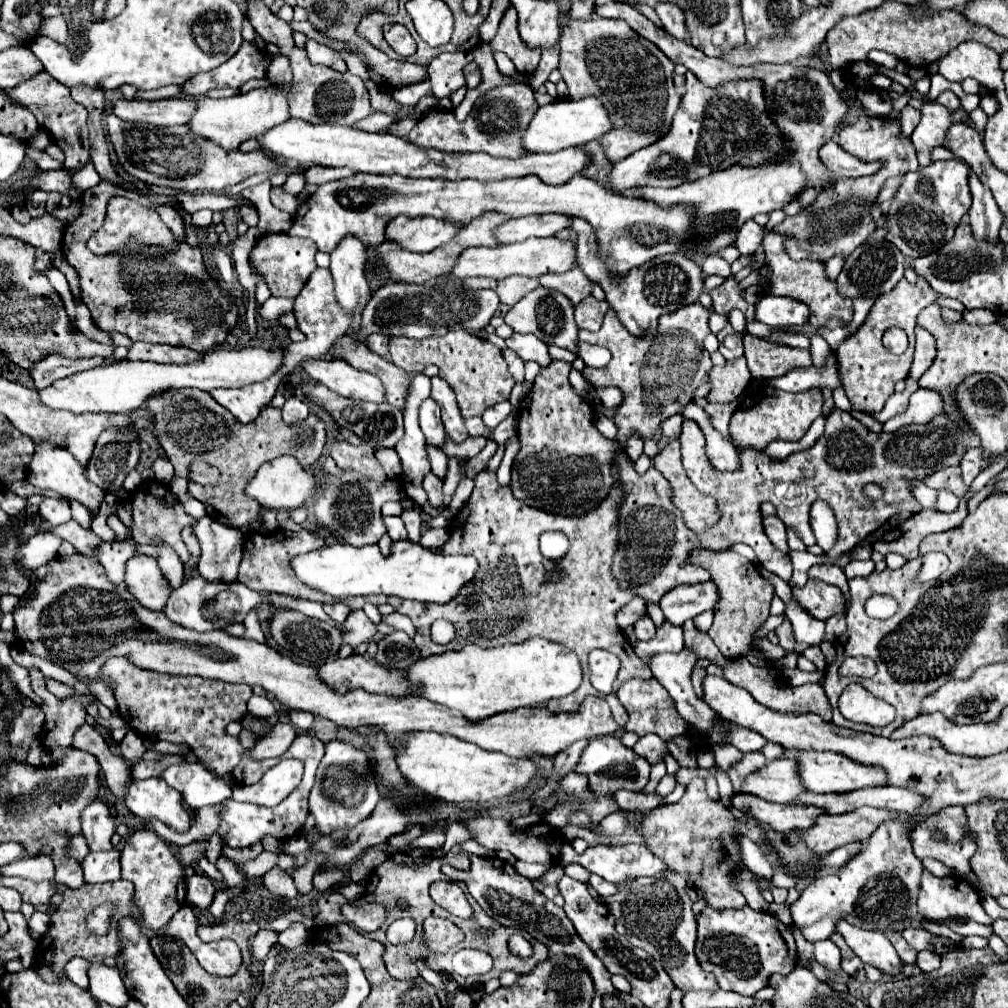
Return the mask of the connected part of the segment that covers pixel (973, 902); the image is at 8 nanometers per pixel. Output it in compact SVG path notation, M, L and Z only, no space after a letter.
M928 870L922 872L922 888L918 894L918 914L924 920L932 920L932 922L944 922L944 920L974 920L978 924L988 926L992 922L992 918L986 914L980 894L976 888L972 888L964 878L954 878L954 876L946 876L946 878L936 878L934 874L930 874Z

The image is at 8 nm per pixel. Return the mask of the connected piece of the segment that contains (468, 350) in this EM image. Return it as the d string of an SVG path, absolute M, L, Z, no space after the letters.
M466 330L448 332L444 336L428 336L420 340L392 336L390 356L396 366L400 366L409 374L422 373L427 366L436 364L440 368L440 378L450 382L452 390L456 392L458 406L464 418L482 416L482 412L488 406L508 400L510 390L514 386L512 376L508 374L506 362L502 358L502 352L488 340L482 340L475 334L468 334Z

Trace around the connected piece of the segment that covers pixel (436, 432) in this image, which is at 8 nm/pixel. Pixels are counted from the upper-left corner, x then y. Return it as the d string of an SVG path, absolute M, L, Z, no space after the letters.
M428 398L420 404L420 428L426 436L426 442L432 442L432 446L442 446L446 438L446 430L440 418L440 408L436 406L436 400Z

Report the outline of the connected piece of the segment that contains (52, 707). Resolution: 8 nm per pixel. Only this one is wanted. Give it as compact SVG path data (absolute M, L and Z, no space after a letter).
M28 668L30 678L32 678L32 692L36 698L40 698L40 708L46 712L46 722L44 722L44 734L42 736L56 736L58 746L70 746L72 744L72 730L76 726L82 726L86 722L86 706L96 704L98 698L90 692L82 694L76 692L70 698L56 698L44 684L44 674L38 668Z

